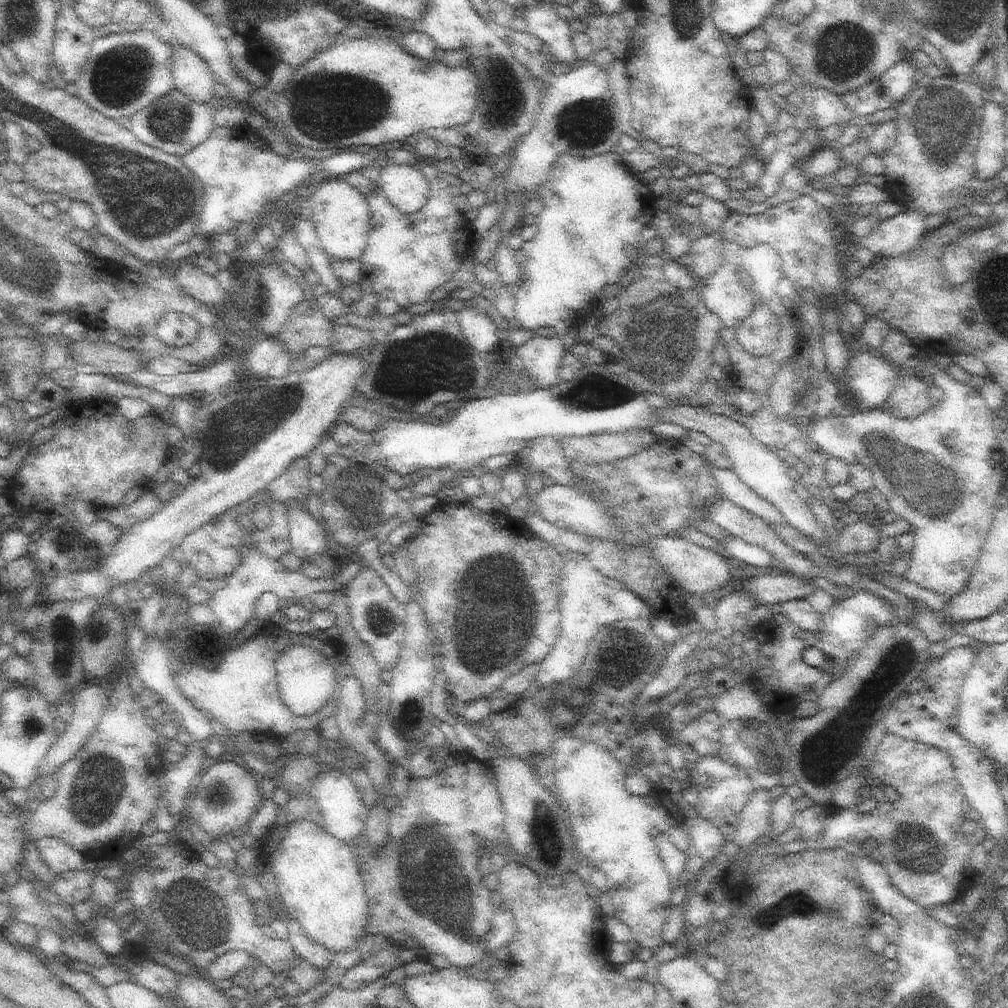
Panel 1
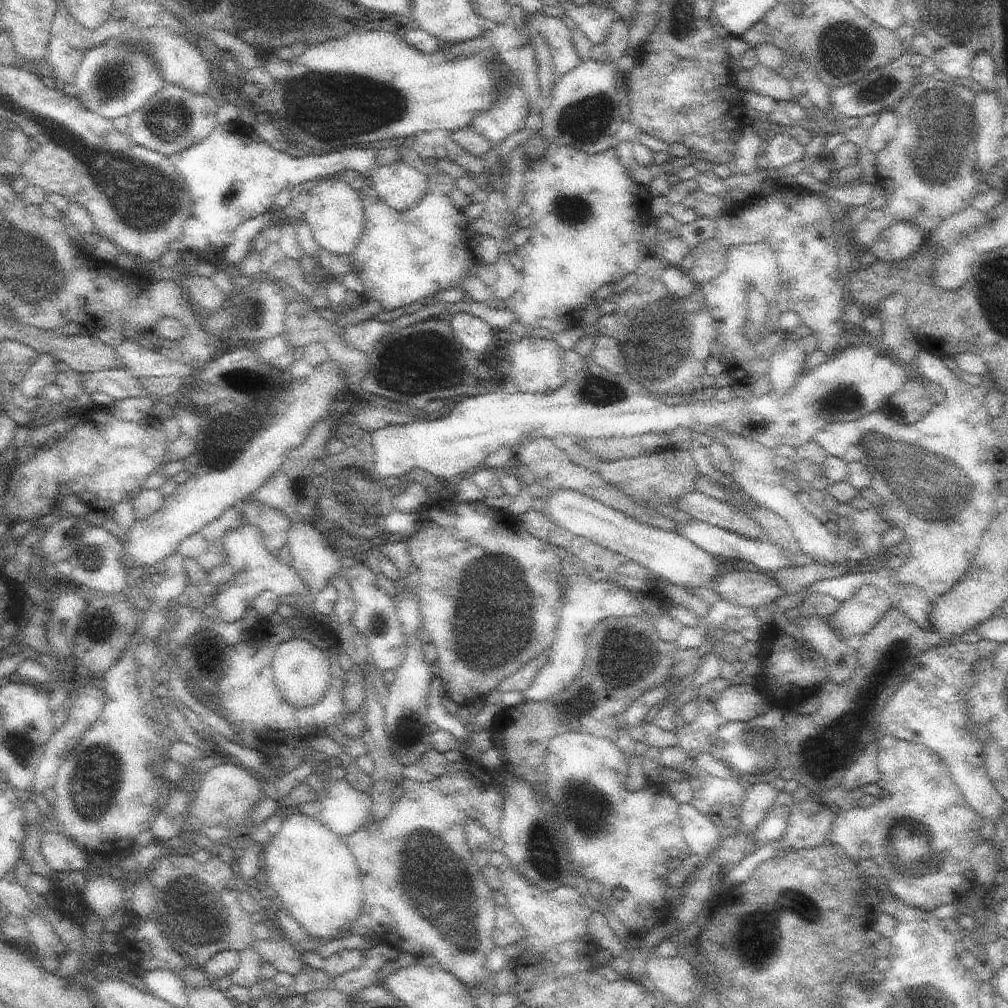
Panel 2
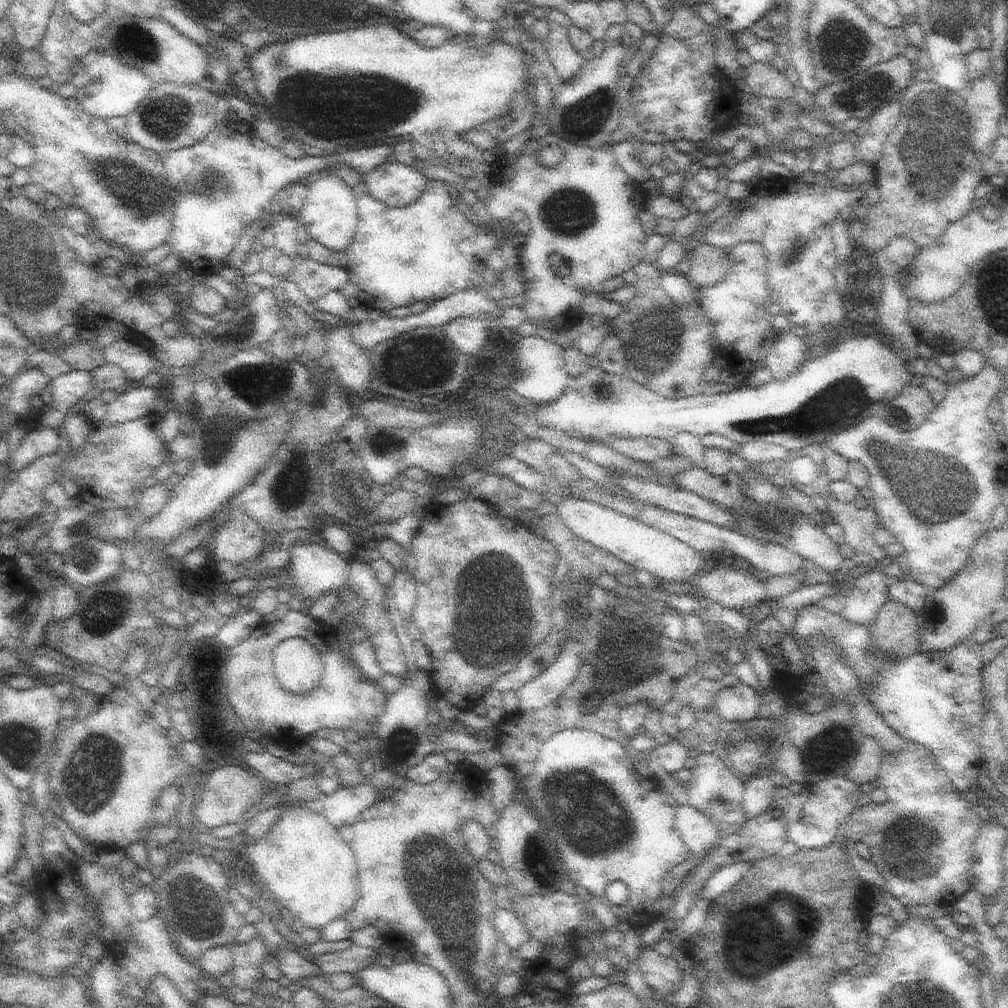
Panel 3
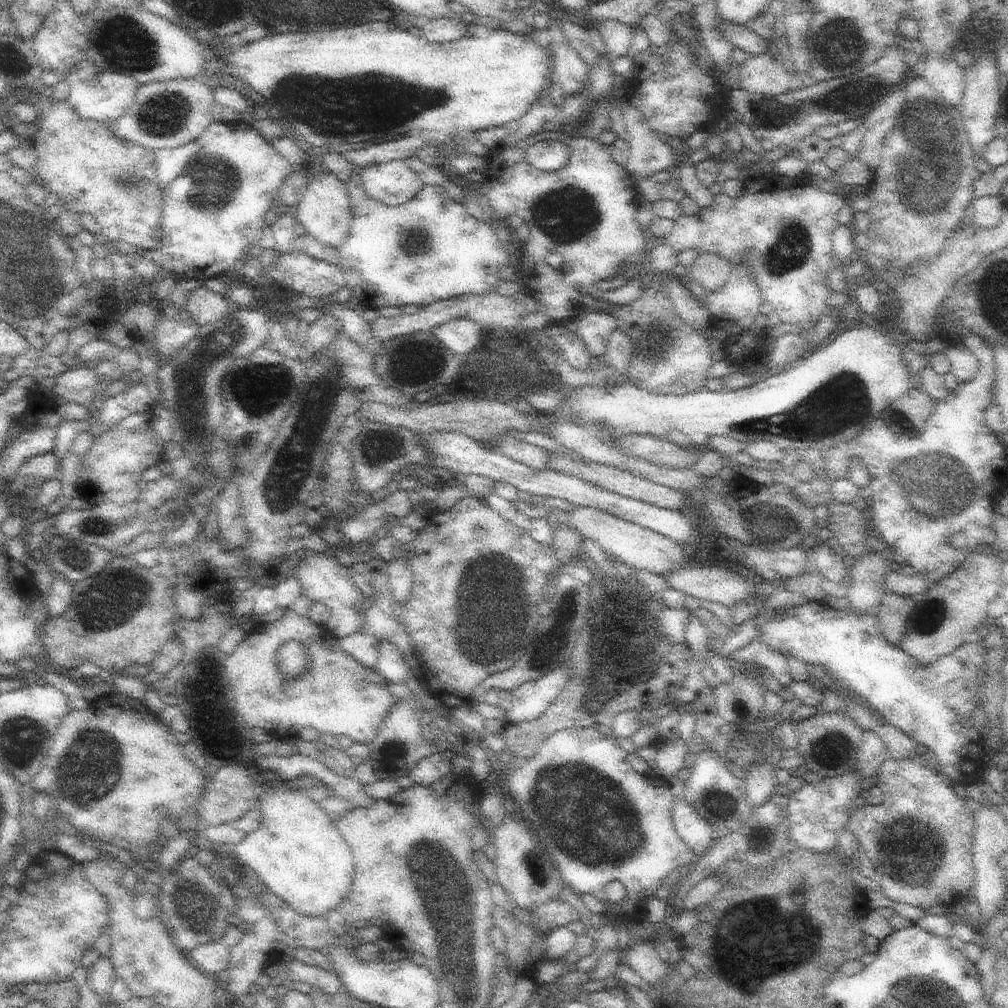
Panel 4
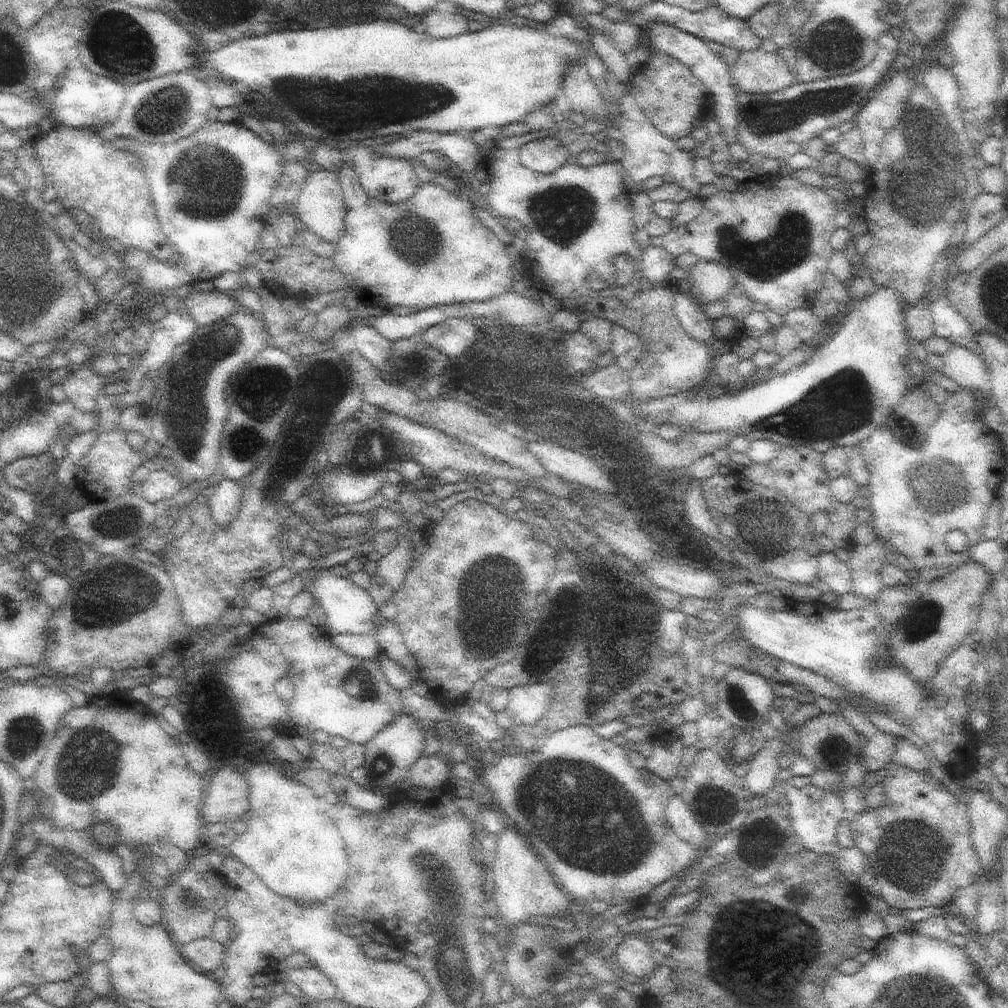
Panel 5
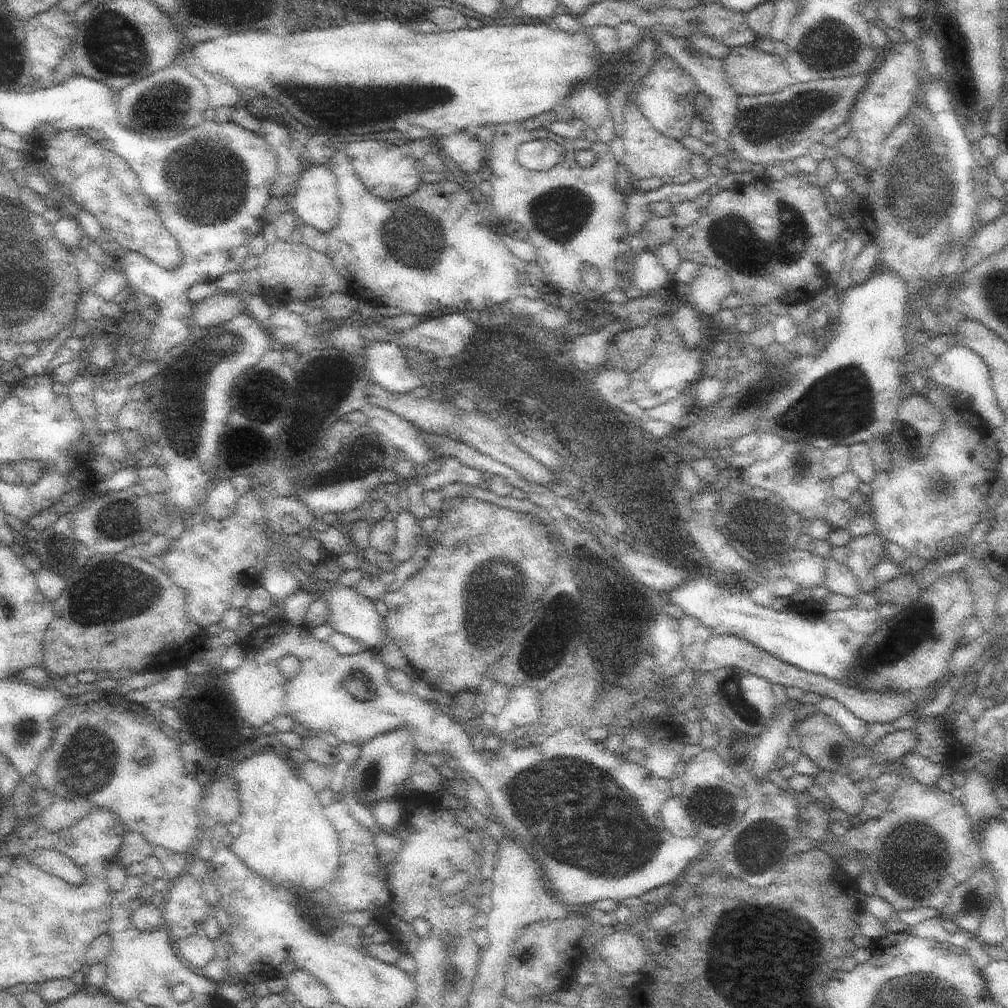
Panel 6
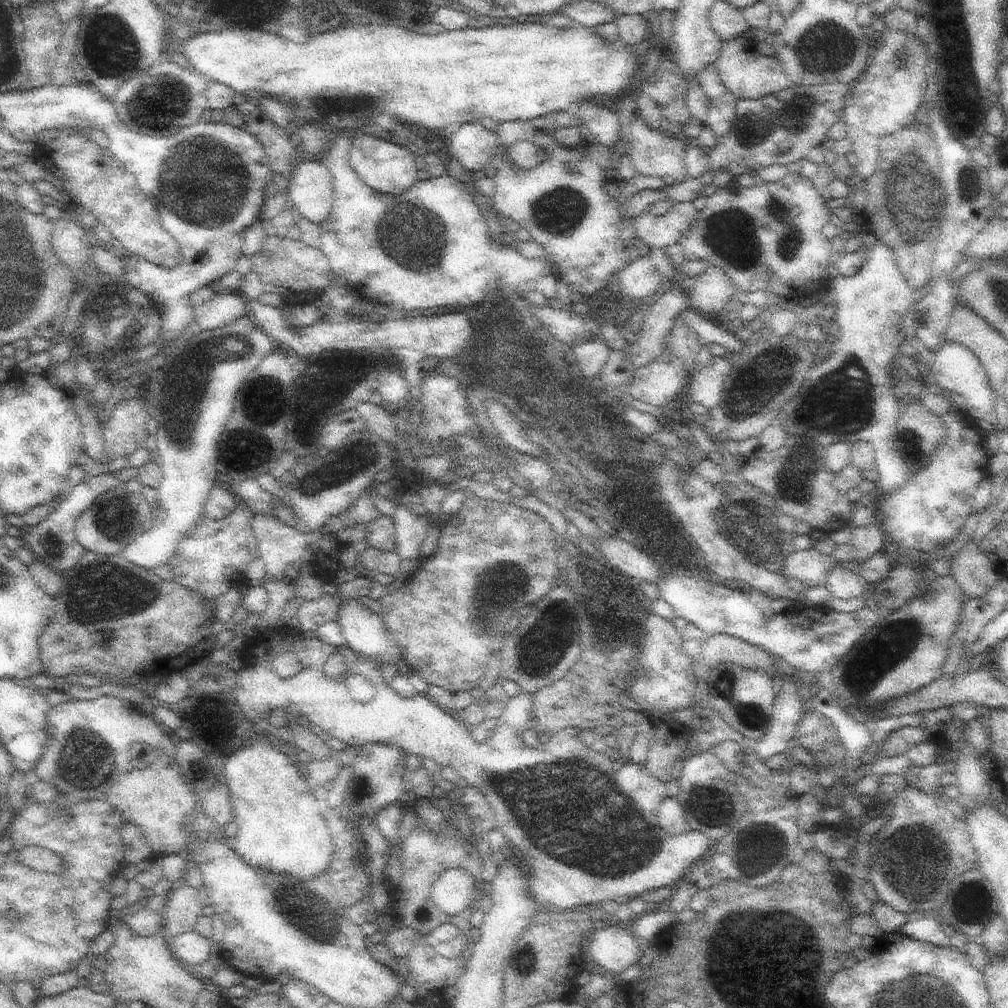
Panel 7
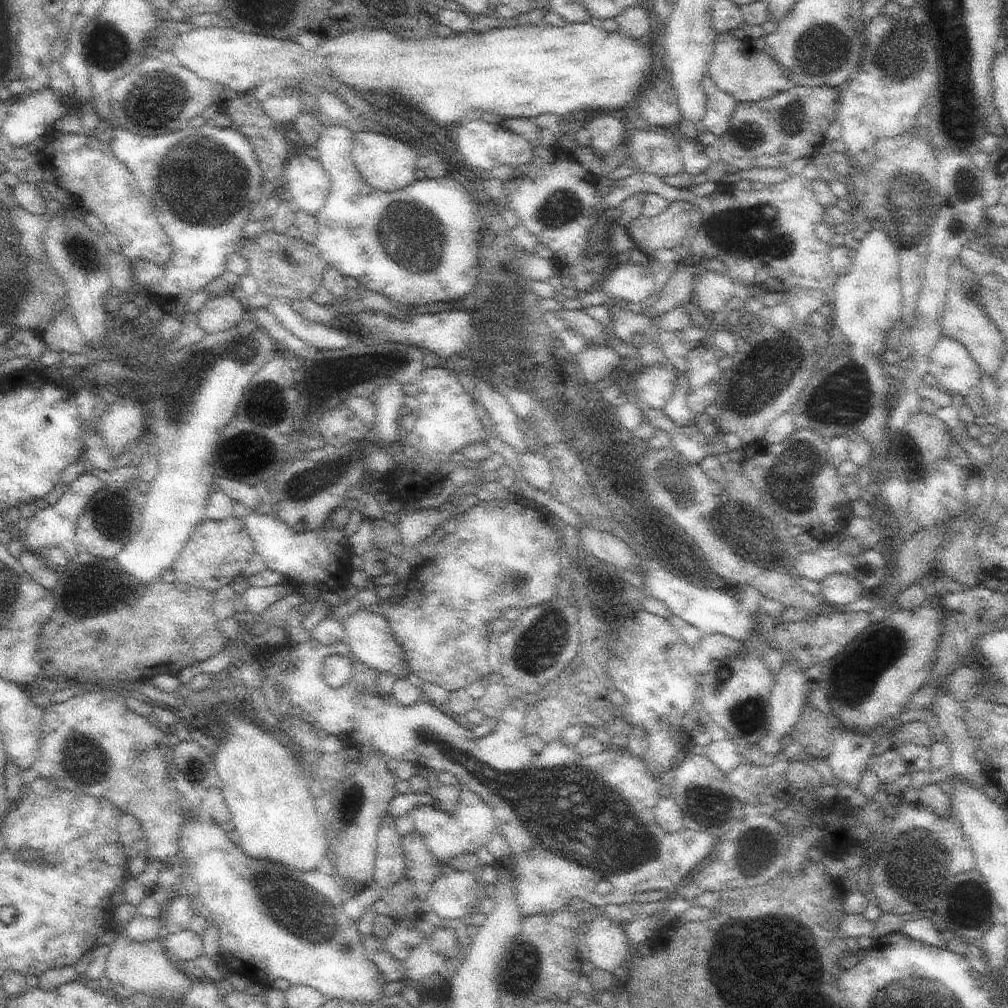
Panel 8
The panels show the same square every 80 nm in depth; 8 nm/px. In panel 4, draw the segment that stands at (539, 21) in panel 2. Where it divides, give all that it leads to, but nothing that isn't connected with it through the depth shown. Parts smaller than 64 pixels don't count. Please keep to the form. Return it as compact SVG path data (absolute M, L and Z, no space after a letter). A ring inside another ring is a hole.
M552 18L548 27L551 34L551 60L553 61L554 78L563 89L563 96L581 91L587 85L589 66L580 58L568 42L561 29L560 20Z

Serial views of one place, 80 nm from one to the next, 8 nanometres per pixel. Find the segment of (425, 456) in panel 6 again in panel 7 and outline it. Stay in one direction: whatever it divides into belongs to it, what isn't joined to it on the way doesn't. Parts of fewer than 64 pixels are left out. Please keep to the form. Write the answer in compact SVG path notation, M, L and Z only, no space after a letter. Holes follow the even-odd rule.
M369 400L355 406L354 409L362 415L368 429L381 436L390 445L394 444L394 440L396 440L395 411L372 404Z

